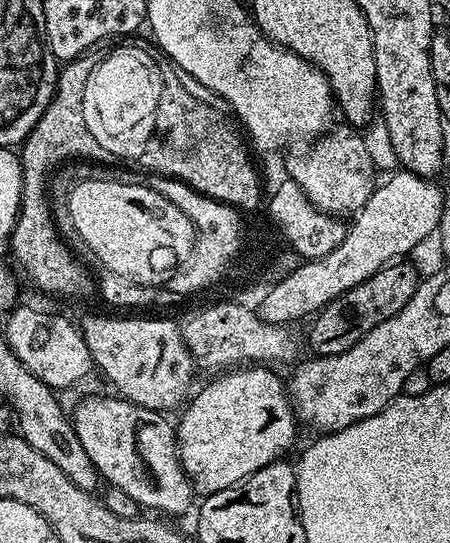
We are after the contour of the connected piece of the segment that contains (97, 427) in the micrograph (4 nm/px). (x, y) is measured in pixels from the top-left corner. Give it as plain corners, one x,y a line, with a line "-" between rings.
112,395
81,398
71,416
78,441
82,441
82,449
86,449
86,457
96,467
97,476
129,494
141,508
153,507
153,512
165,516
182,514
194,500
194,492
180,464
175,426
168,424
167,414

